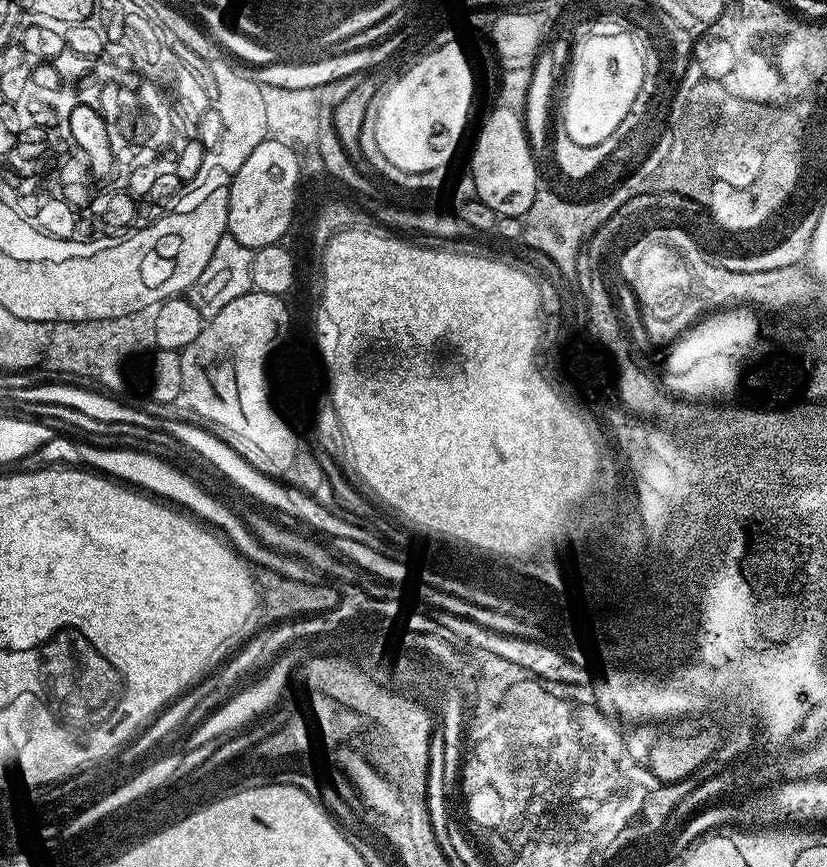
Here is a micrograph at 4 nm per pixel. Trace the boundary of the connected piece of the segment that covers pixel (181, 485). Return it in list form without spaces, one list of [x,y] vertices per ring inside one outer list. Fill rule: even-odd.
[[[89,448],[83,449],[79,456],[81,465],[110,476],[116,476],[119,481],[136,483],[139,489],[145,489],[153,497],[163,498],[165,501],[187,510],[193,517],[199,518],[213,529],[221,530],[220,528],[229,529],[231,527],[232,523],[224,509],[213,504],[214,500],[210,496],[201,495],[201,485],[195,483],[192,476],[184,476],[180,472],[168,472],[168,468],[164,468],[164,464],[156,464],[156,460],[144,460],[144,456],[116,456],[116,452],[112,452],[112,456],[104,456],[104,452],[96,452]]]

